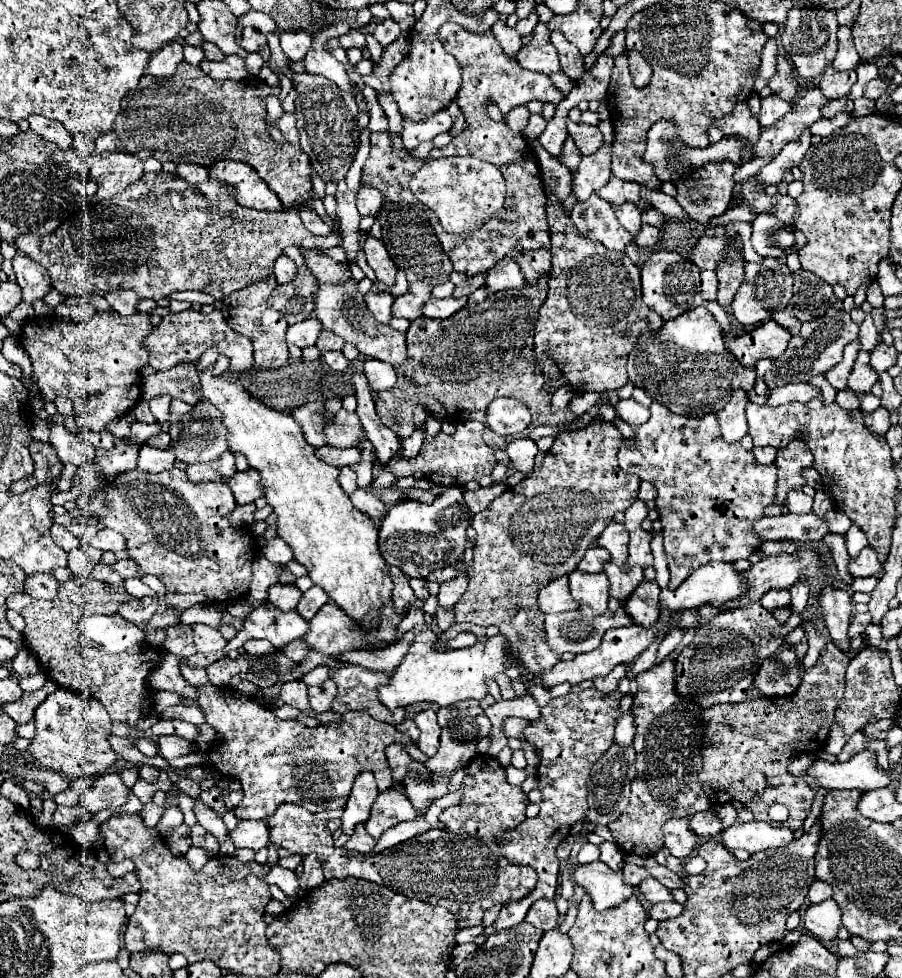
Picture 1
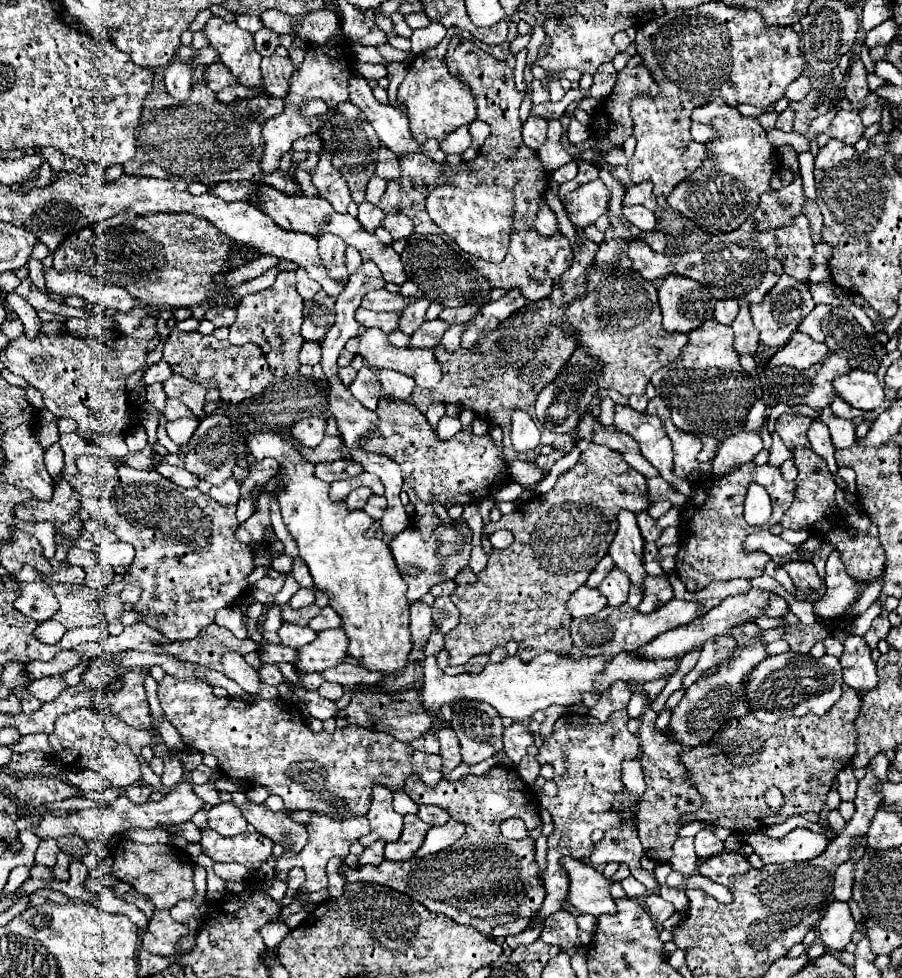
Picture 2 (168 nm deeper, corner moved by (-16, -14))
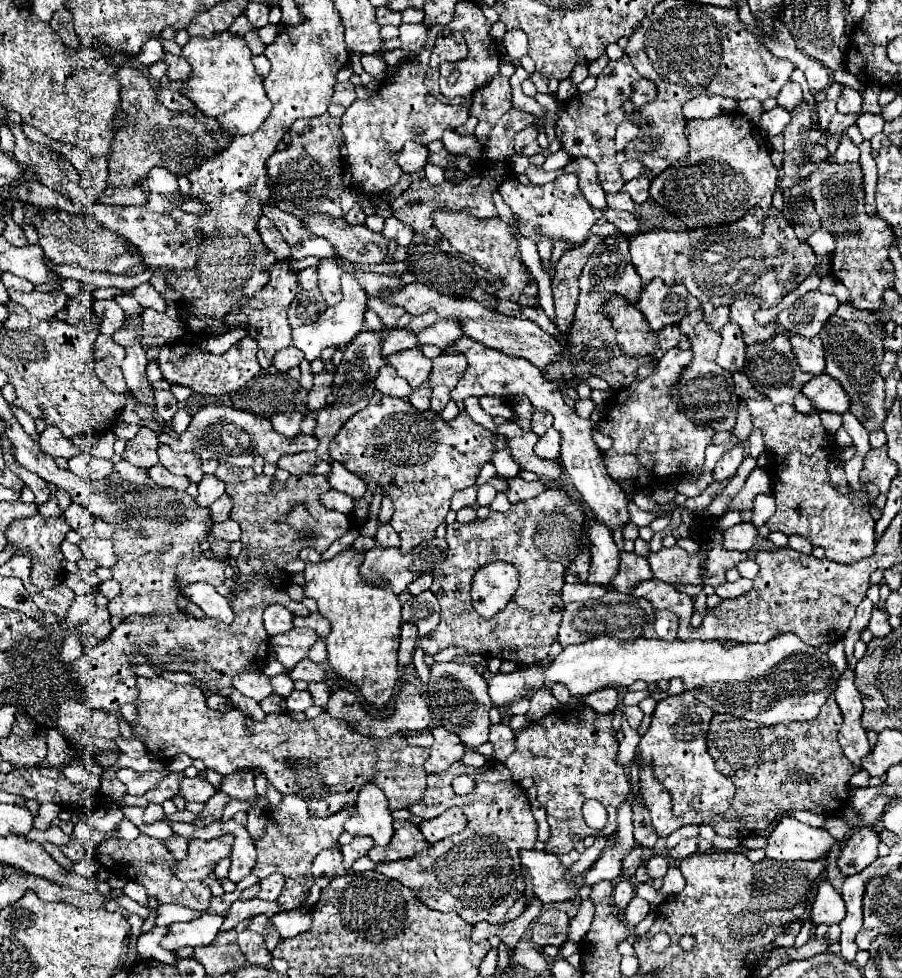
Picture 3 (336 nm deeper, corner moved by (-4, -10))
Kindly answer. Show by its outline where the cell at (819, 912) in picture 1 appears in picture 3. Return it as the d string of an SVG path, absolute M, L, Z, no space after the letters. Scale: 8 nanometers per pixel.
M830 881L818 883L818 895L812 905L812 919L816 925L834 925L840 923L846 915L842 895L832 887Z

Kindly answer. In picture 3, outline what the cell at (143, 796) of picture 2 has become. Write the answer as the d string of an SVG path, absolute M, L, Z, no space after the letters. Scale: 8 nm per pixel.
M118 769L116 771L116 777L126 785L130 795L144 795L146 791L158 787L158 783L168 775L170 775L168 769L150 771L150 773L136 773L134 769Z

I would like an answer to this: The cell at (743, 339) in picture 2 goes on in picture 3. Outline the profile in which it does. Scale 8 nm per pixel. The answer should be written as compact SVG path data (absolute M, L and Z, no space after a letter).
M726 323L722 329L722 345L718 349L716 363L720 363L720 367L724 367L726 371L736 373L744 367L744 351L746 345L740 339L740 327Z

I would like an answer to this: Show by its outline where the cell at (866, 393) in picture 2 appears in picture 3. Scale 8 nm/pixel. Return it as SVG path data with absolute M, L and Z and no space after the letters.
M820 375L820 379L812 377L802 389L802 393L810 399L812 407L818 411L846 413L850 405L850 399L848 395L844 395L844 389L840 387L840 383L836 383L836 379L828 375Z

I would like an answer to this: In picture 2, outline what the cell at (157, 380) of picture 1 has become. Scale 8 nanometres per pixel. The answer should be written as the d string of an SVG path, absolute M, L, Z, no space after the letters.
M172 375L162 385L164 385L164 391L168 397L180 399L184 405L188 405L192 409L192 413L196 417L204 415L204 403L206 403L206 391L208 391L204 385L178 377L178 375Z

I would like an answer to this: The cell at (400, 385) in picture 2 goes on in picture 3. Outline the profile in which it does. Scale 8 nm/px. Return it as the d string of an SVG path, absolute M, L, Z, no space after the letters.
M384 365L380 369L380 375L376 379L376 389L390 397L408 397L412 393L410 383L406 379L398 377L398 373L392 365Z

